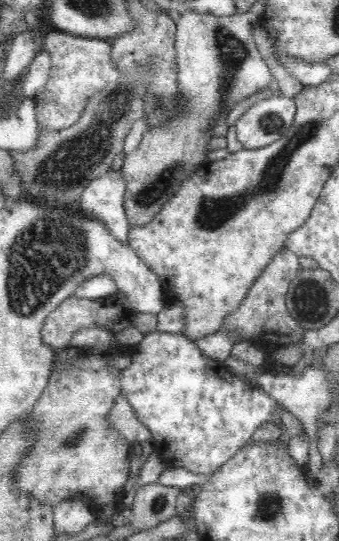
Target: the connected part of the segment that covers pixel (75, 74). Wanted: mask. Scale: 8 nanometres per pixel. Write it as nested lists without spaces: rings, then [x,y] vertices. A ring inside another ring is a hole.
[[[54,28],[48,32],[44,42],[45,51],[51,54],[52,68],[47,84],[34,99],[33,107],[38,124],[43,129],[63,130],[73,126],[79,119],[91,97],[103,90],[109,83],[117,82],[120,72],[111,61],[109,40],[72,36]]]

